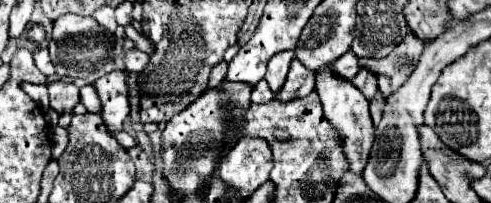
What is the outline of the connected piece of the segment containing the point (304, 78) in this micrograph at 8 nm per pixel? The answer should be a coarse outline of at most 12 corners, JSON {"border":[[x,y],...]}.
{"border":[[293,58],[277,100],[289,102],[315,90],[315,72]]}

